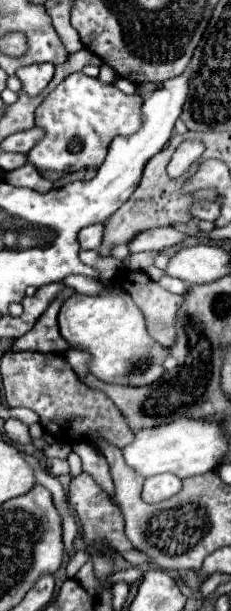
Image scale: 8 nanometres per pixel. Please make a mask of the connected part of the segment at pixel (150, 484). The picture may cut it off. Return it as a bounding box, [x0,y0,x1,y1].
[142,474,182,504]

